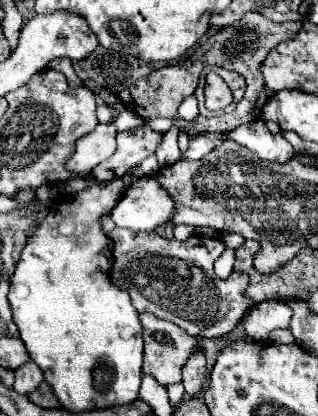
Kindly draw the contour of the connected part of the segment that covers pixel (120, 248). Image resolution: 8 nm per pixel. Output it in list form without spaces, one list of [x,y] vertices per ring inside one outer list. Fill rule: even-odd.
[[[120,227],[108,235],[114,241],[112,281],[120,289],[128,289],[138,313],[152,313],[176,323],[192,337],[218,339],[232,333],[248,309],[256,305],[244,295],[248,287],[246,273],[232,271],[226,281],[214,275],[214,261],[226,249],[220,239],[192,235],[188,241],[176,241],[164,239],[156,231],[142,233]]]

